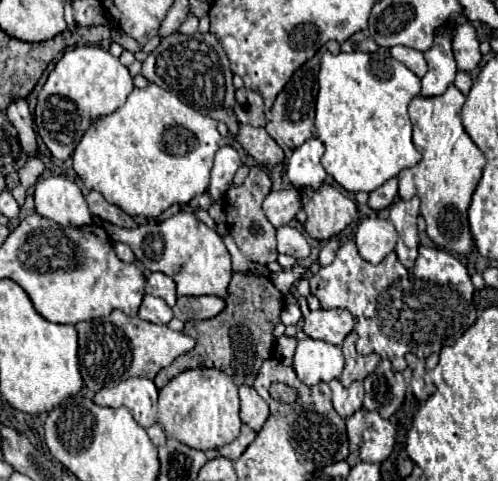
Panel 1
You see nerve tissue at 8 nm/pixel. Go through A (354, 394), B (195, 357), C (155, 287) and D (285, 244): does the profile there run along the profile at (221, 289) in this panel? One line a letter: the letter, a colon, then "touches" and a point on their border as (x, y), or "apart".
A: apart
B: touches (228, 285)
C: touches (169, 277)
D: apart

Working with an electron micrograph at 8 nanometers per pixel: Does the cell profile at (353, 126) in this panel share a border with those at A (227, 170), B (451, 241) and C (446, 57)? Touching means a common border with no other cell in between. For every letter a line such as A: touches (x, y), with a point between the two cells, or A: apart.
A: apart
B: touches (411, 138)
C: touches (420, 86)

